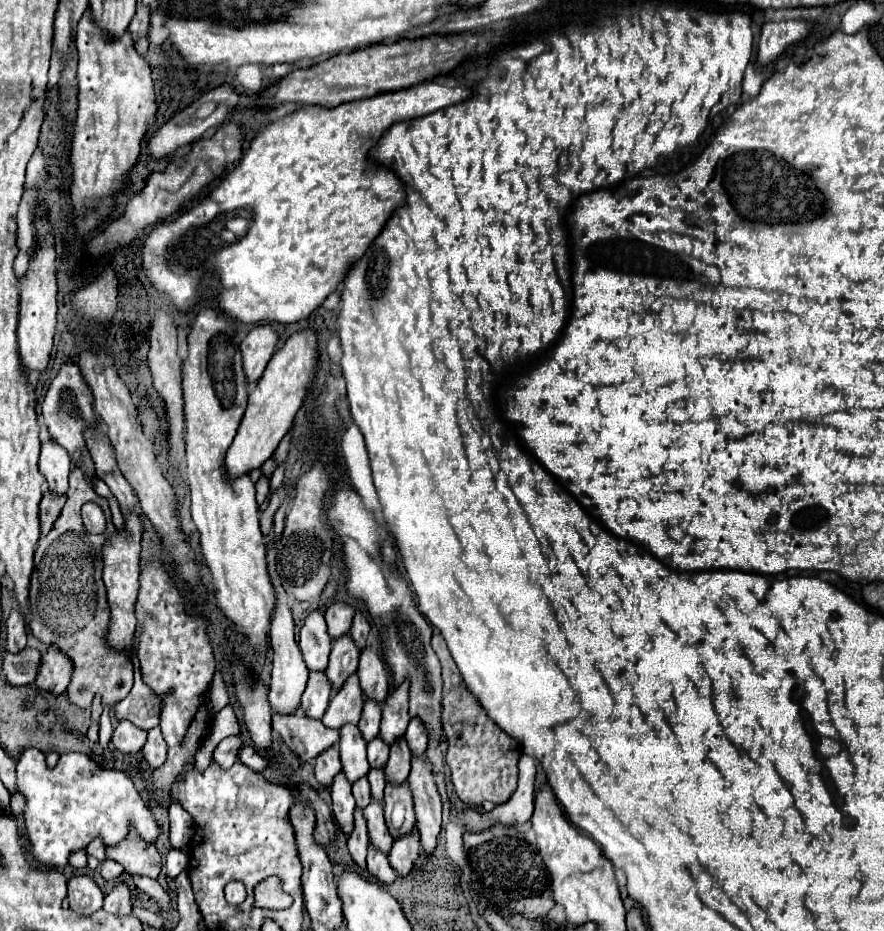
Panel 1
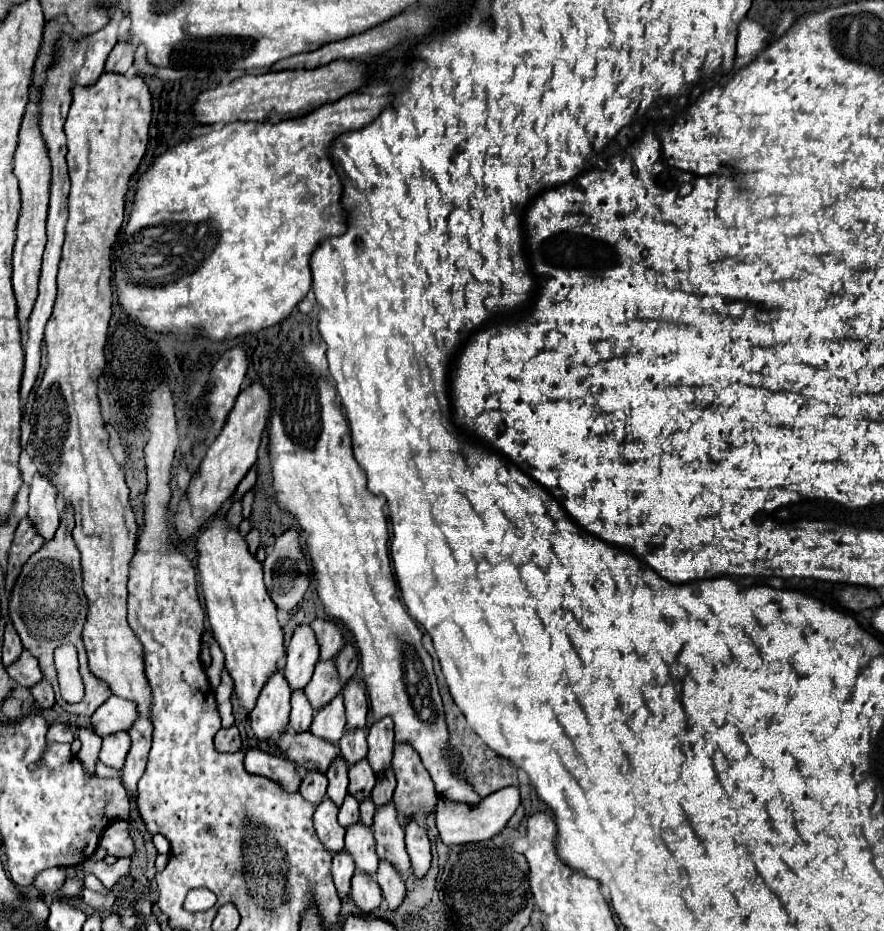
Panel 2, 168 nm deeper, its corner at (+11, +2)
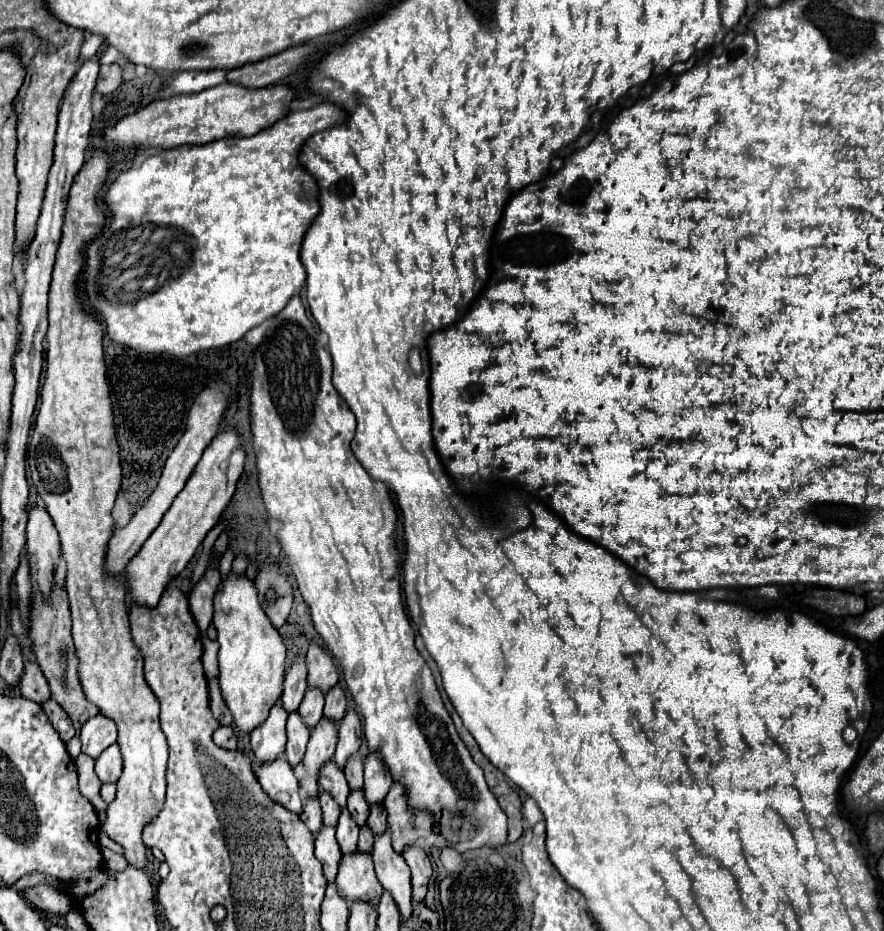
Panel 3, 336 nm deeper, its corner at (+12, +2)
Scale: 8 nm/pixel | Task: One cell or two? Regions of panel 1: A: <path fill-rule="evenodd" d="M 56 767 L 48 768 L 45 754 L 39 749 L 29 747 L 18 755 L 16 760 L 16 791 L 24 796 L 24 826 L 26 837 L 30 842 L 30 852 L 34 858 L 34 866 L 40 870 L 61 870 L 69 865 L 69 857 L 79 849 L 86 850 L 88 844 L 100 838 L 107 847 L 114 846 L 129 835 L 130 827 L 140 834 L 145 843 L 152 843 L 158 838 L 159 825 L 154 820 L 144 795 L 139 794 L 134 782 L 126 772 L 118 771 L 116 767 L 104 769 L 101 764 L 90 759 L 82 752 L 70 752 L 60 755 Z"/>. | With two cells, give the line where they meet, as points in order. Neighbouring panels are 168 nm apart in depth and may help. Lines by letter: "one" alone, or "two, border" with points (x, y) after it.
A: one

